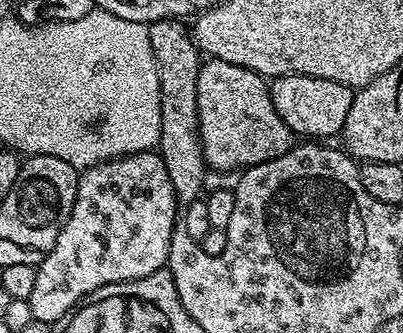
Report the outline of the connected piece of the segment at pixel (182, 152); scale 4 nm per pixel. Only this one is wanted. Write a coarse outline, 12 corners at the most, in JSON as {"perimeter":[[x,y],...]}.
{"perimeter":[[178,18],[148,26],[158,68],[158,153],[176,201],[199,199],[202,51]]}

